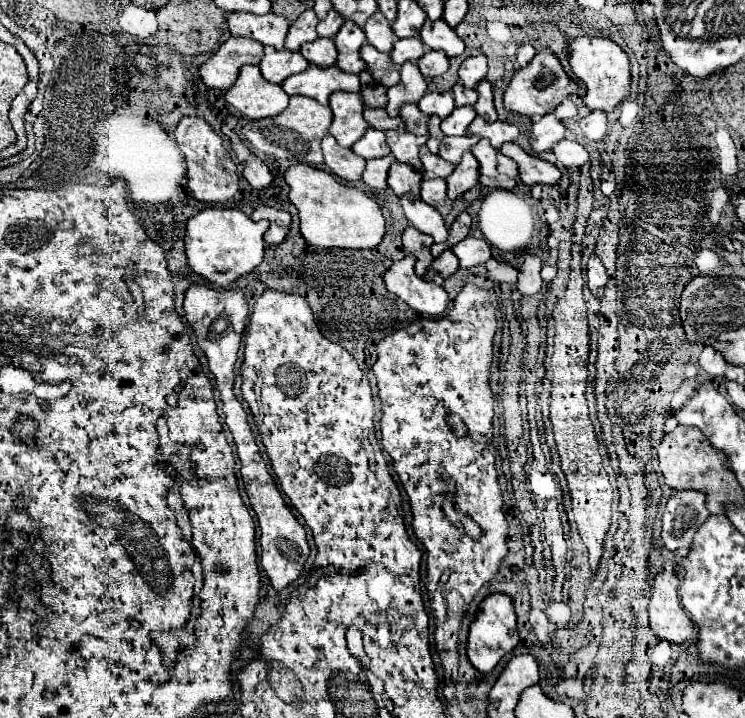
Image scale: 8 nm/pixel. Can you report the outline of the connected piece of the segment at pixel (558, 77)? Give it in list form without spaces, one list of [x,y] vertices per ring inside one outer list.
[[[544,48],[542,52],[538,52],[530,64],[526,68],[520,68],[514,72],[506,92],[504,92],[504,108],[508,112],[516,112],[522,116],[544,116],[548,112],[554,112],[554,108],[568,96],[578,94],[580,86],[576,84],[574,78],[570,78],[560,60],[554,56],[554,52],[550,48]]]

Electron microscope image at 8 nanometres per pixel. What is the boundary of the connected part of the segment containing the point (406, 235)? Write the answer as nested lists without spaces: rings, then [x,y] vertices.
[[[406,228],[402,232],[402,244],[406,252],[416,256],[416,274],[424,276],[434,262],[434,256],[430,254],[430,246],[434,244],[434,240],[416,228]]]

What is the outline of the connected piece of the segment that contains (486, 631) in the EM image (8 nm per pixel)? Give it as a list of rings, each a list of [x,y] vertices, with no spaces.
[[[492,594],[484,598],[468,634],[468,660],[472,662],[472,666],[482,674],[488,674],[494,670],[494,666],[500,662],[502,656],[510,654],[516,648],[516,644],[518,644],[518,630],[512,598],[506,594]]]

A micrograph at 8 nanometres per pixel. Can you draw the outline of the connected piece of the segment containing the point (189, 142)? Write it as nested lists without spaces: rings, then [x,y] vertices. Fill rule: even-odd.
[[[200,116],[182,118],[174,134],[180,150],[186,156],[188,164],[186,176],[194,196],[206,204],[224,204],[226,200],[230,200],[238,192],[238,174],[236,174],[236,164],[232,162],[228,150],[224,148],[220,134],[216,134],[214,128]]]

